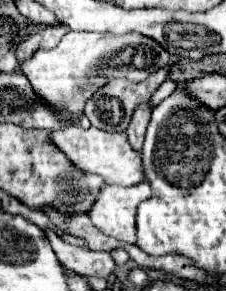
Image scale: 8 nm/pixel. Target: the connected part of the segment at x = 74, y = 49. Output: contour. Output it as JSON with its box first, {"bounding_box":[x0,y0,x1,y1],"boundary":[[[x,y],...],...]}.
{"bounding_box":[18,30,170,116],"boundary":[[[68,30],[56,48],[38,50],[30,60],[22,62],[18,68],[28,76],[28,80],[32,82],[36,92],[40,92],[40,96],[44,96],[44,100],[50,100],[50,104],[56,110],[64,110],[64,112],[68,112],[68,116],[72,116],[72,114],[82,114],[84,100],[88,100],[88,96],[92,96],[94,88],[104,86],[108,82],[108,78],[130,78],[130,76],[134,76],[132,74],[134,70],[136,70],[136,78],[138,78],[138,72],[140,72],[140,76],[142,76],[142,72],[144,72],[144,76],[148,76],[148,74],[164,68],[166,64],[170,64],[168,50],[164,50],[154,38],[148,38],[144,34],[132,32],[132,34],[116,36],[116,34]]]}

